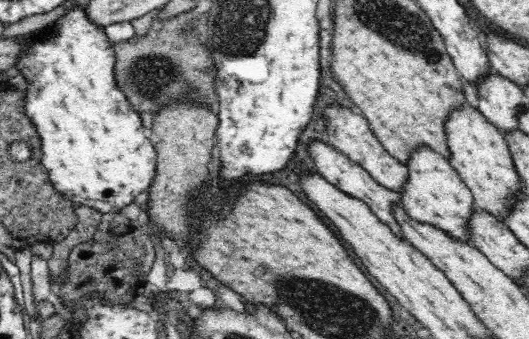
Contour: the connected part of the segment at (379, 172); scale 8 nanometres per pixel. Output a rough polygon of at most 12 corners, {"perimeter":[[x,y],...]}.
{"perimeter":[[330,103],[326,139],[380,186],[400,193],[408,168],[364,116]]}

